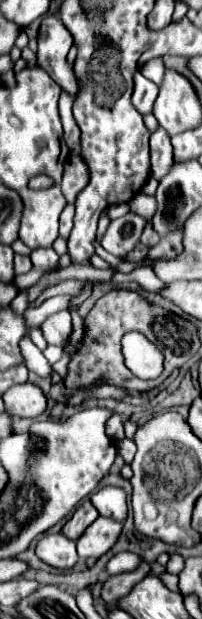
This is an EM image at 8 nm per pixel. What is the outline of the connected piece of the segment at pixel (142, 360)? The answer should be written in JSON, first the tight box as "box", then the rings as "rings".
{"box":[122,333,162,379],"rings":[[[128,333],[122,339],[126,367],[140,379],[156,379],[162,373],[162,353],[142,333]]]}

